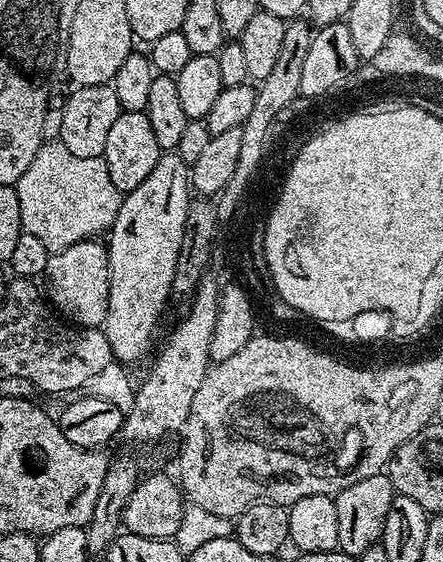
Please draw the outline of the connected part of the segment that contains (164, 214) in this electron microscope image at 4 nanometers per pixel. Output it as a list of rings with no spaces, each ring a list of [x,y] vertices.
[[[178,152],[160,153],[153,172],[137,184],[137,188],[123,194],[121,208],[105,238],[109,256],[109,308],[101,329],[109,340],[111,357],[116,362],[132,364],[151,346],[155,325],[172,297],[173,268],[177,268],[177,252],[181,252],[181,232],[185,232],[185,216],[191,209],[192,191],[189,189],[189,164]]]

